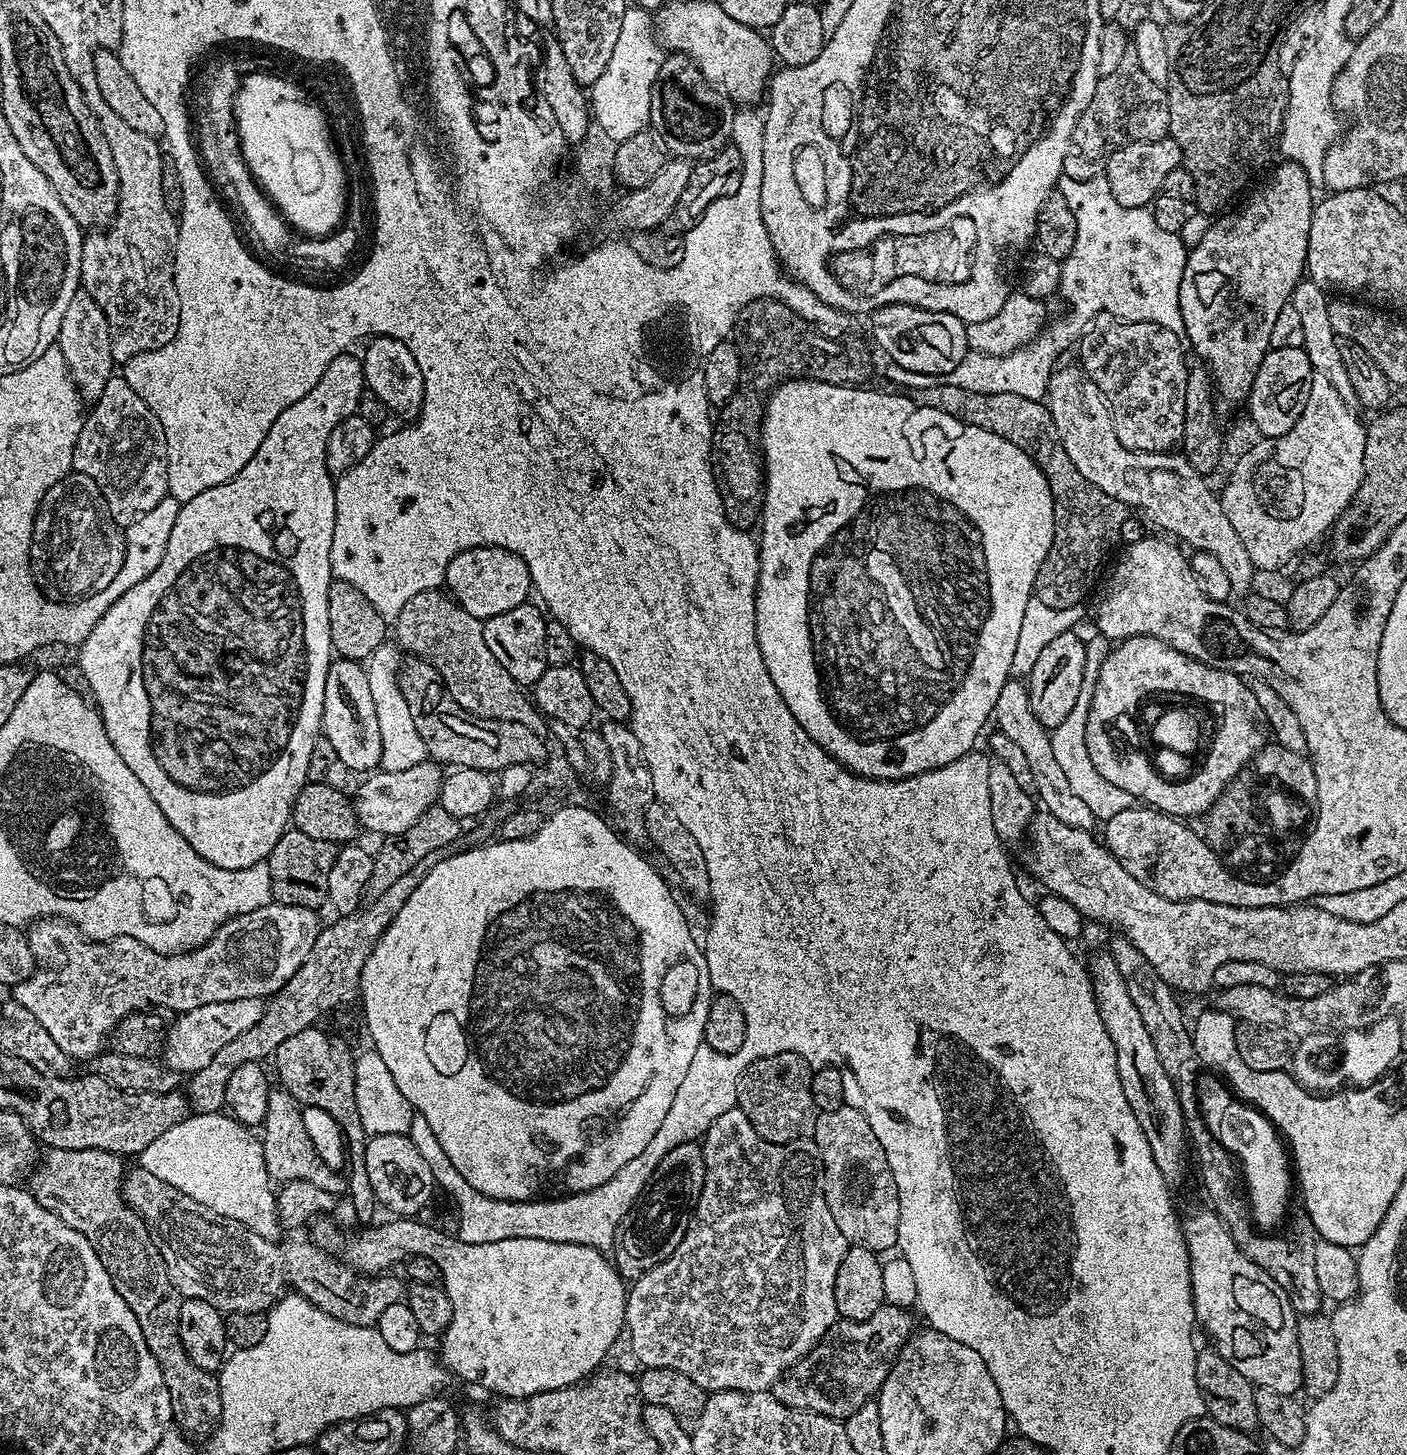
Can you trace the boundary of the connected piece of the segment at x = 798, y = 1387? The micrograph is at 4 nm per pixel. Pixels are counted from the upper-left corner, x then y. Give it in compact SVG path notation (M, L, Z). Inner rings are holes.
M885 1304L865 1320L837 1319L823 1340L772 1385L772 1396L791 1408L843 1421L879 1393L896 1355L913 1334L912 1315L909 1309Z

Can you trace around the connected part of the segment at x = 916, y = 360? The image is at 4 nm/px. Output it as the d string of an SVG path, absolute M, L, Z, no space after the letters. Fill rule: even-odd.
M885 302L875 309L872 316L872 336L876 339L875 347L885 352L891 363L902 366L908 372L918 374L942 375L950 374L958 362L970 351L968 347L968 330L966 325L954 314L931 312L915 308L909 304Z

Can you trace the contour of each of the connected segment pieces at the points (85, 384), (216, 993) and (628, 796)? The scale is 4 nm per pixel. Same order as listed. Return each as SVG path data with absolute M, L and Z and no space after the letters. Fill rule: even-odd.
M79 291L70 298L66 305L66 314L62 314L62 326L58 347L62 350L62 358L66 358L66 366L74 386L85 401L95 402L102 390L106 390L106 382L114 375L112 359L112 335L106 322L106 314L102 314L102 306L90 298L86 291Z
M273 902L261 908L256 908L253 912L230 918L225 924L220 925L219 930L200 948L191 948L188 952L170 953L150 950L142 942L138 942L129 936L119 936L113 940L89 940L70 921L45 918L35 921L27 929L28 945L32 951L32 956L36 960L36 969L33 970L32 977L29 980L23 980L22 983L15 985L14 992L16 992L16 996L14 996L14 1000L15 1003L26 1006L26 1010L30 1010L30 1014L34 1014L34 1018L38 1018L42 1030L46 1030L46 1034L50 1034L50 1038L54 1038L54 1042L58 1042L58 1046L68 1056L71 1056L73 1061L85 1060L85 1062L91 1062L105 1051L112 1031L116 1029L118 1022L122 1022L122 1018L126 1018L132 1012L153 1008L169 1008L170 1011L179 1014L190 1010L198 1010L198 1006L206 1006L210 1002L234 1002L238 998L271 998L275 996L277 992L284 989L284 983L300 969L302 962L306 962L310 950L314 950L314 942L318 938L322 927L322 920L319 920L316 915L318 915L318 912L315 908Z
M605 719L604 725L599 725L598 730L602 738L606 738L606 746L610 750L612 773L606 782L606 796L608 804L614 814L615 827L631 841L642 840L646 836L644 826L645 807L655 799L654 782L648 769L648 764L642 755L642 746L627 723L619 720Z

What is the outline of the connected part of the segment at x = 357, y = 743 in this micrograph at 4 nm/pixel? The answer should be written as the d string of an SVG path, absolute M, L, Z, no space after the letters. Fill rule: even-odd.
M336 658L328 667L322 736L330 742L330 746L334 746L338 758L349 762L379 761L382 754L382 730L378 730L378 714L374 710L374 698L370 694L363 663Z

